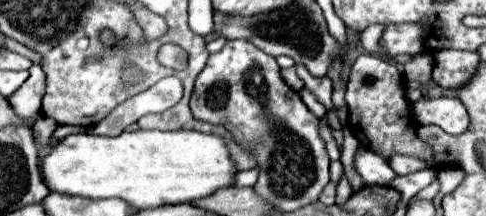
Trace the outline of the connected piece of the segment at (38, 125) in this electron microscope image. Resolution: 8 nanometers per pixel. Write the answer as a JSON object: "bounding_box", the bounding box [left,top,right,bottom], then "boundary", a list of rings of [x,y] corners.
{"bounding_box":[32,117,58,147],"boundary":[[[40,117],[40,119],[36,119],[34,121],[34,127],[32,127],[32,133],[34,133],[34,139],[36,139],[36,143],[40,145],[40,147],[48,147],[50,145],[50,137],[52,137],[52,133],[54,133],[54,129],[56,129],[58,125],[52,121],[52,119],[48,119],[48,117]]]}

